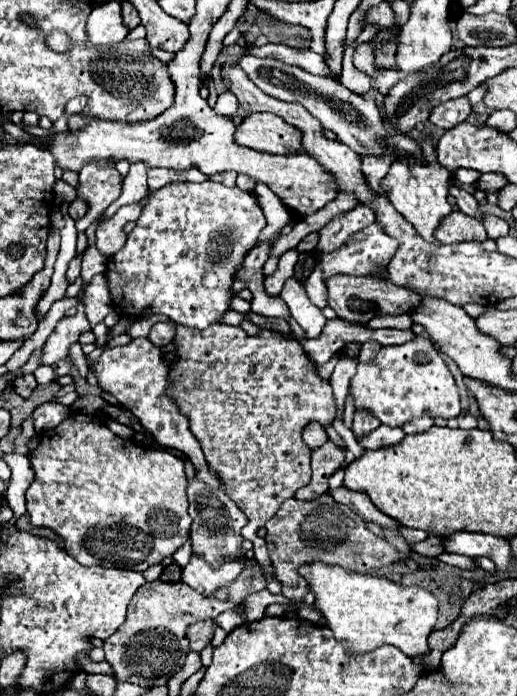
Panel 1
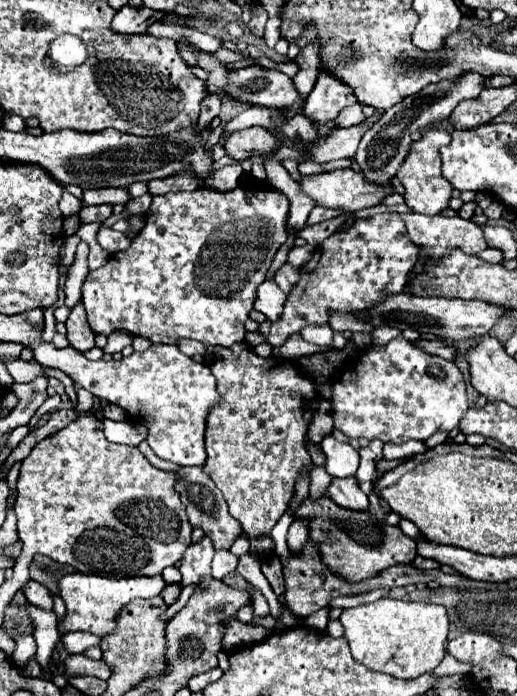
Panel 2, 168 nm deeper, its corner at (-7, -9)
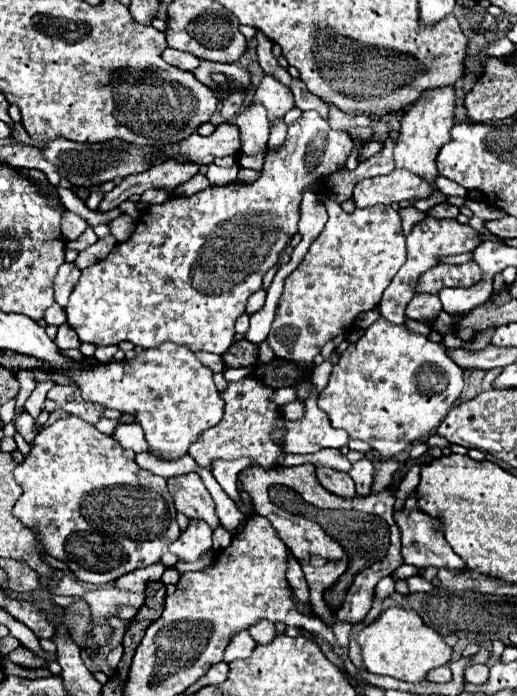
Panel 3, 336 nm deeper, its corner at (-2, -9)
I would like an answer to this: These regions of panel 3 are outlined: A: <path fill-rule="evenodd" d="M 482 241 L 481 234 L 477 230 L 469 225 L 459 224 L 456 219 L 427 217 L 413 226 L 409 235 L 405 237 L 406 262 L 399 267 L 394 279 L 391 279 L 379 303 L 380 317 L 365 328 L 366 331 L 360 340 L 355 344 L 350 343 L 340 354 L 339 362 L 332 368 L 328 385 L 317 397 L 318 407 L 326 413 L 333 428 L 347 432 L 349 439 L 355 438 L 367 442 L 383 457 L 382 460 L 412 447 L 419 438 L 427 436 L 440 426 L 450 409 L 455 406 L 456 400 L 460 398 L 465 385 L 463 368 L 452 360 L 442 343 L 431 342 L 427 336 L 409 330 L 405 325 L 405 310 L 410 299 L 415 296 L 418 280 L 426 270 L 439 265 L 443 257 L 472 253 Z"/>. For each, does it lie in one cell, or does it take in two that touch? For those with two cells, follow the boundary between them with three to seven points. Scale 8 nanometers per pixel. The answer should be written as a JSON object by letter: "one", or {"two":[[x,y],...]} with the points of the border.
{"A":{"two":[[380,317],[395,324],[404,323]]}}

